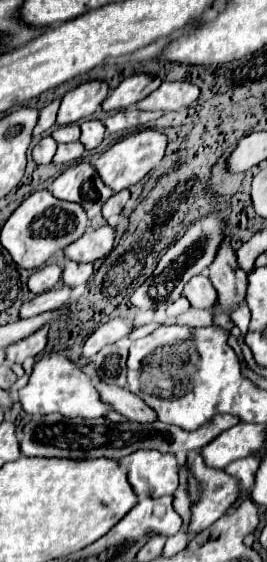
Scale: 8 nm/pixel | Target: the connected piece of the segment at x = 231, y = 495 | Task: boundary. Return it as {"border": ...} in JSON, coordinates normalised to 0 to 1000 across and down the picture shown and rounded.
{"border":[[[745,801],[704,806],[697,826],[742,859],[764,863],[764,884],[749,884],[749,899],[719,902],[719,927],[704,938],[719,952],[742,952],[906,884],[906,867],[899,856],[846,838],[775,831]]]}

